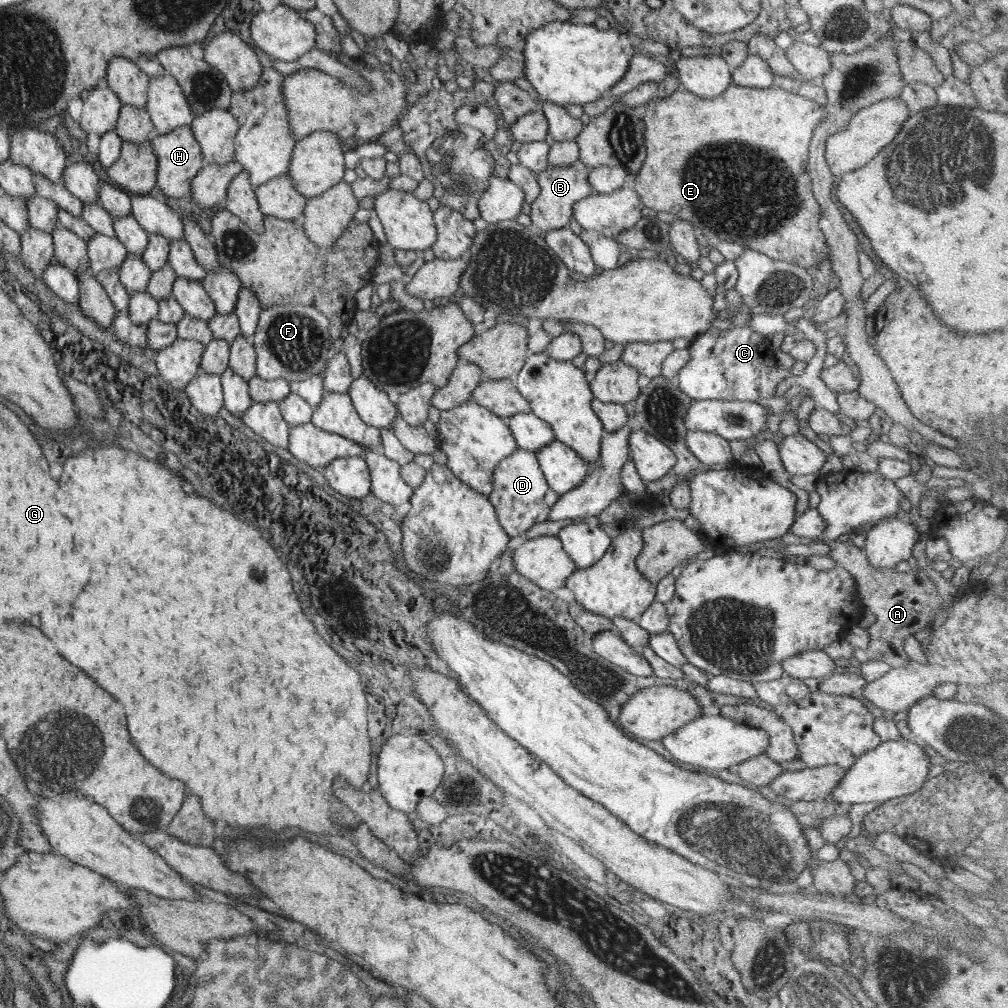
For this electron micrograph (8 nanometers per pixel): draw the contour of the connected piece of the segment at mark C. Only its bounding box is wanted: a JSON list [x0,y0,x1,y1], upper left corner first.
[677,327,788,401]

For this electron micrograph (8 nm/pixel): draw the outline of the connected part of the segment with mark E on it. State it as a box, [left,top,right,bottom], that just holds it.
[631,84,831,268]

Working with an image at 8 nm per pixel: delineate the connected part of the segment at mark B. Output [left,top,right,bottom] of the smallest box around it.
[529,162,594,233]

